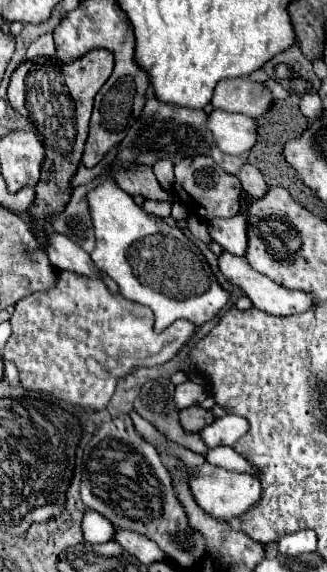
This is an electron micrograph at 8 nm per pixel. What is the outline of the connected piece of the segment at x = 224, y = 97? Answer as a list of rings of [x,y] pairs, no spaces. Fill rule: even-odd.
[[[247,76],[221,80],[215,86],[215,92],[211,98],[211,106],[215,110],[239,112],[249,118],[257,118],[259,114],[265,114],[271,102],[273,102],[271,92],[263,84],[257,84]]]

